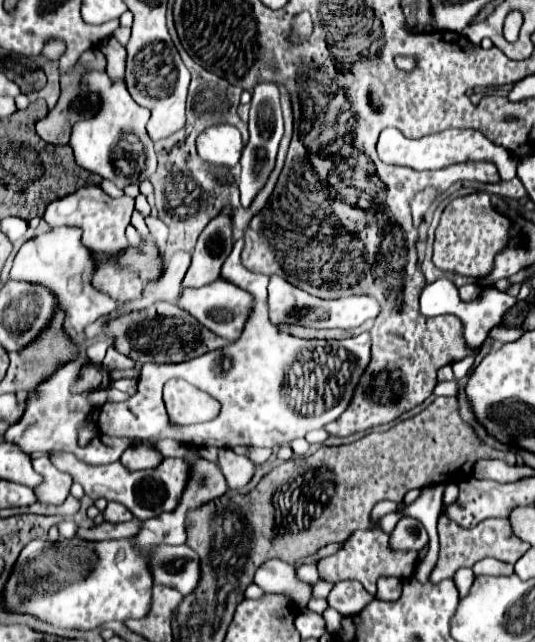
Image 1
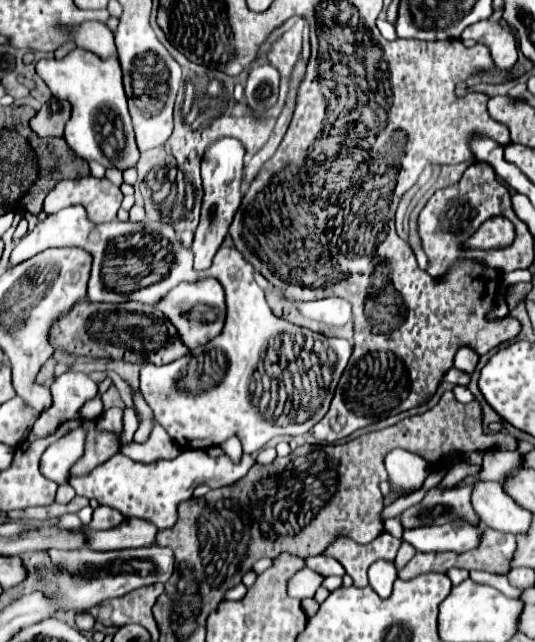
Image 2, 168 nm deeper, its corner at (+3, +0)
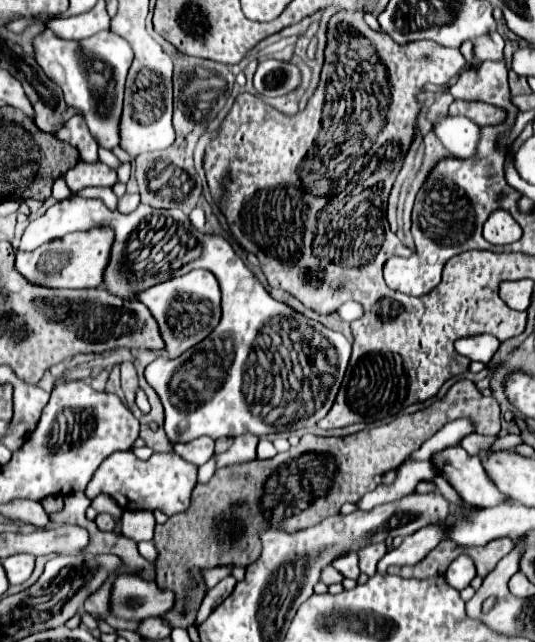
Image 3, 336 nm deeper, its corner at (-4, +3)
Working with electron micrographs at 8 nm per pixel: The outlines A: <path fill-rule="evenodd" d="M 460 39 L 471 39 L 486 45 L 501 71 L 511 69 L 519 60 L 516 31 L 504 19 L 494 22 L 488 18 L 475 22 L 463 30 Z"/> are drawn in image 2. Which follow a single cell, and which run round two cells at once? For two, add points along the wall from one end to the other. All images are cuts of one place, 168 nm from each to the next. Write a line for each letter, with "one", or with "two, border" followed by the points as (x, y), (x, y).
A: one

